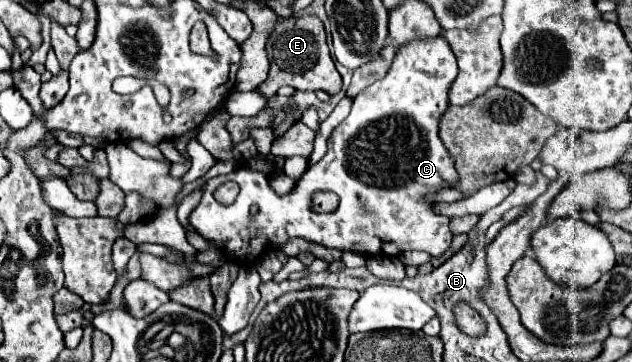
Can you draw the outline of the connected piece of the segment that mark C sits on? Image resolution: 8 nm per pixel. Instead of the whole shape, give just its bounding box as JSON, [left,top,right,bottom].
[190,32,458,262]

